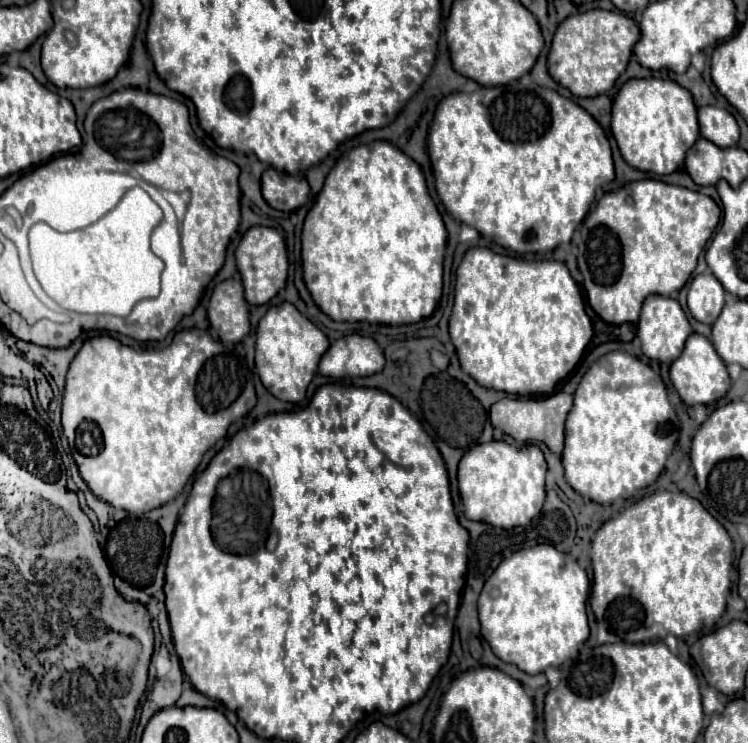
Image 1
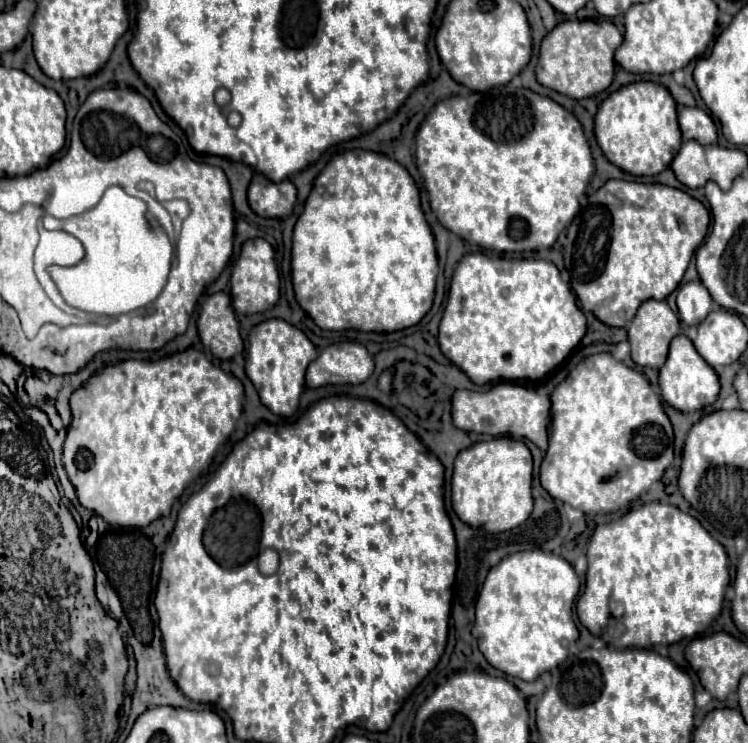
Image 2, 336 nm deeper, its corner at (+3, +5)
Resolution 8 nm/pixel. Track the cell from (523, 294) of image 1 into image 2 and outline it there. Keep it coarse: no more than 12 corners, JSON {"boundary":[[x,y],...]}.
{"boundary":[[465,255],[439,347],[475,385],[537,381],[587,319],[543,259]]}

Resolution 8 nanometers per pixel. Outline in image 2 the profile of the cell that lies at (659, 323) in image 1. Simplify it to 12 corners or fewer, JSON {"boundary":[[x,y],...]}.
{"boundary":[[645,301],[629,323],[631,359],[661,369],[679,319]]}

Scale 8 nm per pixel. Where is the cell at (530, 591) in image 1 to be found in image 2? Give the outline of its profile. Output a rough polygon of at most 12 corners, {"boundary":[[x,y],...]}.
{"boundary":[[533,549],[495,565],[473,637],[535,681],[579,637],[575,569]]}

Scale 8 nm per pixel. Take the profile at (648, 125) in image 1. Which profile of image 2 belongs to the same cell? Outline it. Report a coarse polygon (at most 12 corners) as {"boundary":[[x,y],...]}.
{"boundary":[[651,81],[599,105],[595,137],[635,177],[681,147],[675,99]]}

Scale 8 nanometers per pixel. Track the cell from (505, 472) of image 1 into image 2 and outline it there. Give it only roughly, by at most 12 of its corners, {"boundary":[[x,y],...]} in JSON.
{"boundary":[[497,437],[455,459],[451,503],[489,533],[533,511],[533,459]]}

